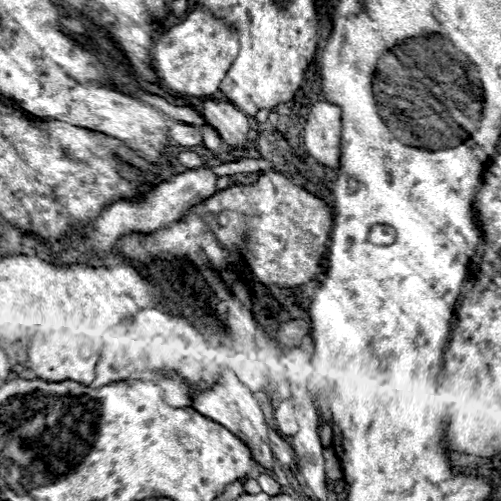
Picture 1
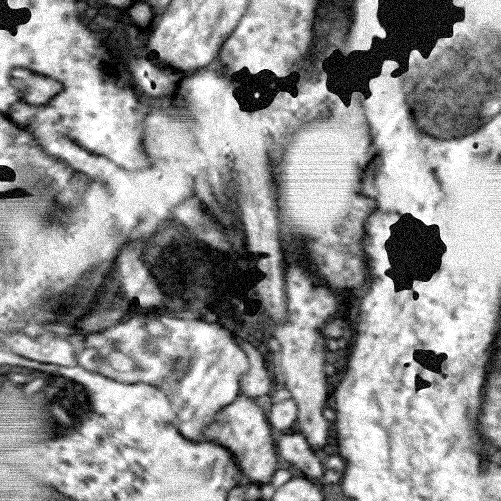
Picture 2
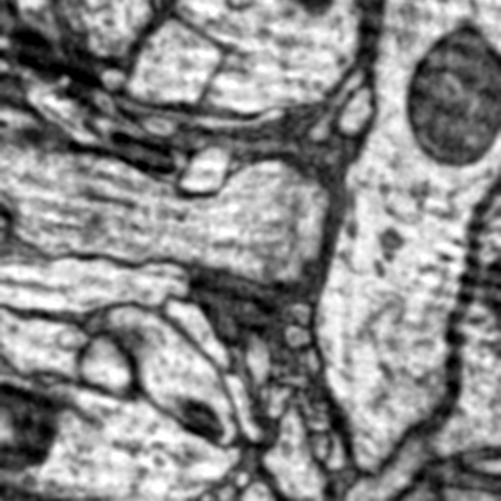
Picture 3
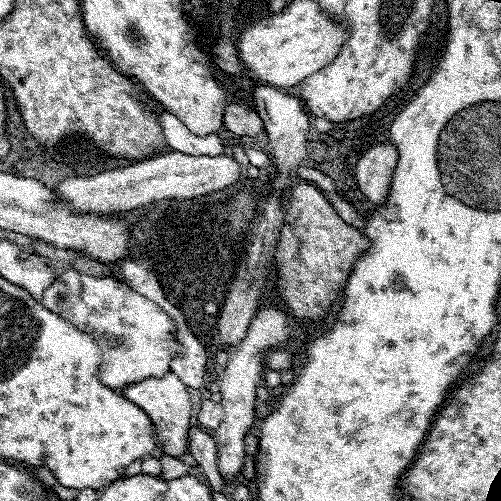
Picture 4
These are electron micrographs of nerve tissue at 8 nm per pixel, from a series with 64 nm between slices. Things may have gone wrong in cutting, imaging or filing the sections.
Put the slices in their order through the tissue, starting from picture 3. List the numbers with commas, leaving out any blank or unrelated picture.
3, 1, 4, 2

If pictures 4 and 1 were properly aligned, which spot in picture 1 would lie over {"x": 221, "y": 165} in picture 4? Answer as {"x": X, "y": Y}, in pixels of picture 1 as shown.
{"x": 185, "y": 189}

